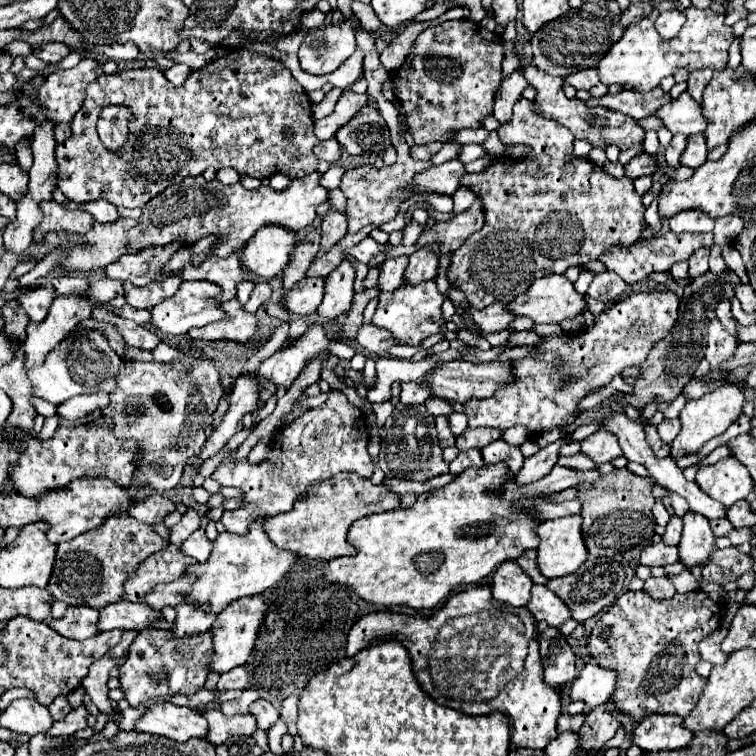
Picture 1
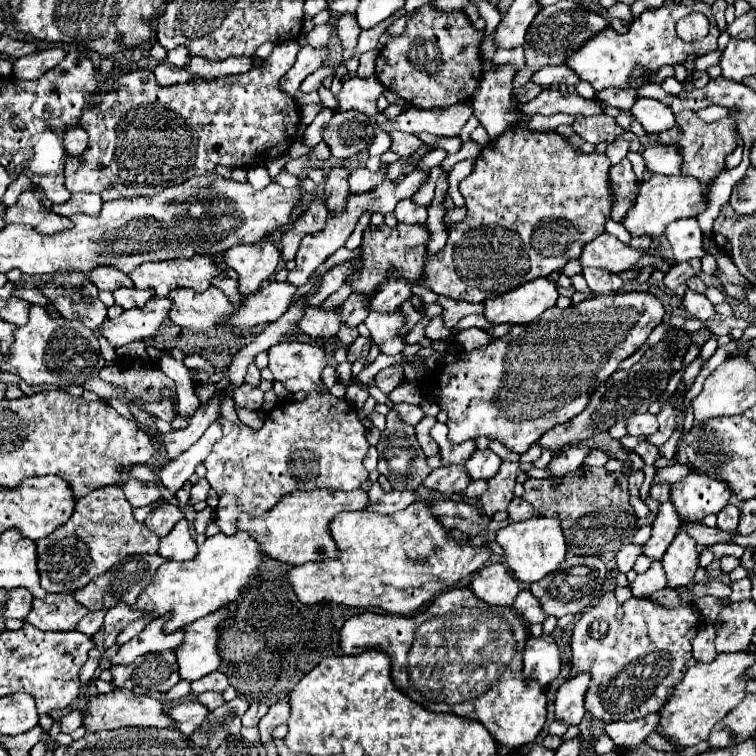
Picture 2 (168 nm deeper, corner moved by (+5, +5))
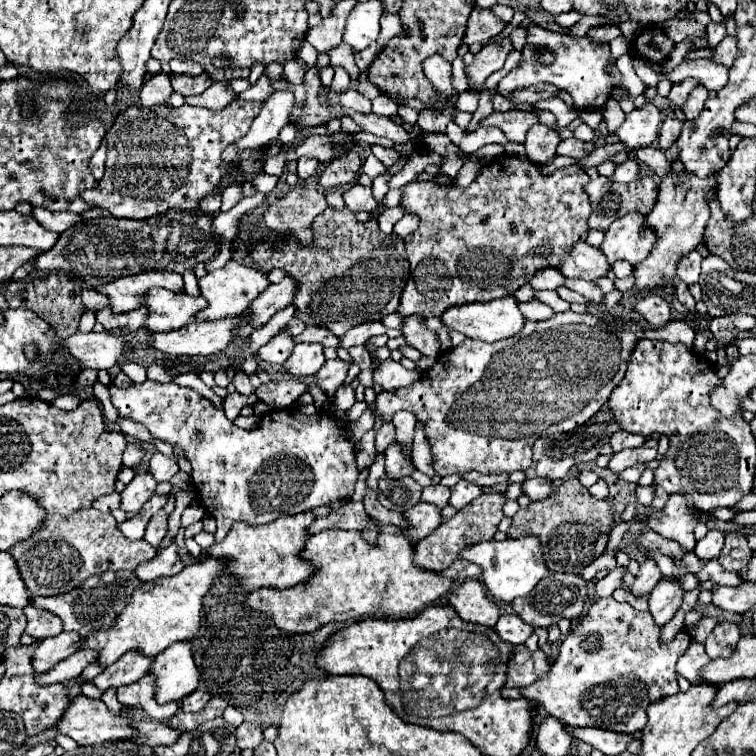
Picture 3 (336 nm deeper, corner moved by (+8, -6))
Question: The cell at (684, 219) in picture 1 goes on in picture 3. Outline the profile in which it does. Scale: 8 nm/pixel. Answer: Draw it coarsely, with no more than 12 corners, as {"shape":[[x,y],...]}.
{"shape":[[700,253],[684,257],[680,279],[694,285],[700,277]]}

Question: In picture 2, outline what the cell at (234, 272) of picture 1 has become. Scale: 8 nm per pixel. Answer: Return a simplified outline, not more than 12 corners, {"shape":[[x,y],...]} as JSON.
{"shape":[[213,256],[141,264],[137,288],[167,296],[175,288],[203,292],[227,278]]}

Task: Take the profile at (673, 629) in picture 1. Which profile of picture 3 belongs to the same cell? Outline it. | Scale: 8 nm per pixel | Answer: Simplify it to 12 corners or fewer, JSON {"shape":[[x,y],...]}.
{"shape":[[598,599],[520,693],[572,727],[638,733],[690,635]]}

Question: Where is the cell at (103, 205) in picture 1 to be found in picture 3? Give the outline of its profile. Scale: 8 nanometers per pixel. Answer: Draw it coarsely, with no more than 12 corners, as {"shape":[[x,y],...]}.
{"shape":[[32,207],[32,217],[48,231],[62,233],[80,221],[68,211]]}

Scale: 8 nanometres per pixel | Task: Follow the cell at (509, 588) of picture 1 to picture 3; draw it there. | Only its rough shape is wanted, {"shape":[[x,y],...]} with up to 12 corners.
{"shape":[[478,579],[448,595],[464,623],[494,627],[500,609]]}

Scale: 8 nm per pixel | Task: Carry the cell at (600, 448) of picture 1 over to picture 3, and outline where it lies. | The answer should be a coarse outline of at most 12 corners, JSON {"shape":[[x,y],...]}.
{"shape":[[526,479],[522,495],[530,501],[544,499],[552,493],[552,483],[544,479]]}

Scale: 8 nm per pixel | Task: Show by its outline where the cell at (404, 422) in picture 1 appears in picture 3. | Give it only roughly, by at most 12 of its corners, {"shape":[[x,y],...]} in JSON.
{"shape":[[410,477],[378,483],[378,501],[398,513],[420,501],[422,487]]}

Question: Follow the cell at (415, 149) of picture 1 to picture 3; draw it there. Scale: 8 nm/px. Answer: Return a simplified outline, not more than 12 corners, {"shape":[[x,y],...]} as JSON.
{"shape":[[372,145],[372,153],[386,165],[392,167],[398,161],[396,149]]}

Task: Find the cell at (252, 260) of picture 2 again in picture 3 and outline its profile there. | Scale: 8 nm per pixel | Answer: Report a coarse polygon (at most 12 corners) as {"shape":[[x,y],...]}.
{"shape":[[236,261],[200,279],[198,321],[236,317],[270,283]]}

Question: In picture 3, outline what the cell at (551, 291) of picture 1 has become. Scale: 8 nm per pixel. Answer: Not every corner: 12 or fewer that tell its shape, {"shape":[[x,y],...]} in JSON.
{"shape":[[512,295],[448,307],[440,321],[468,339],[508,339],[524,325]]}

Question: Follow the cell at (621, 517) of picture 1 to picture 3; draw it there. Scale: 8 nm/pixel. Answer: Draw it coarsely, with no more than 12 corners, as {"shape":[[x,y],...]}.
{"shape":[[578,477],[512,517],[552,573],[580,573],[614,527]]}

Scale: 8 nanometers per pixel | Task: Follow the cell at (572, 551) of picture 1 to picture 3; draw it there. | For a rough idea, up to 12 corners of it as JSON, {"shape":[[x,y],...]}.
{"shape":[[532,535],[482,541],[458,557],[482,569],[496,601],[524,597],[548,575]]}

